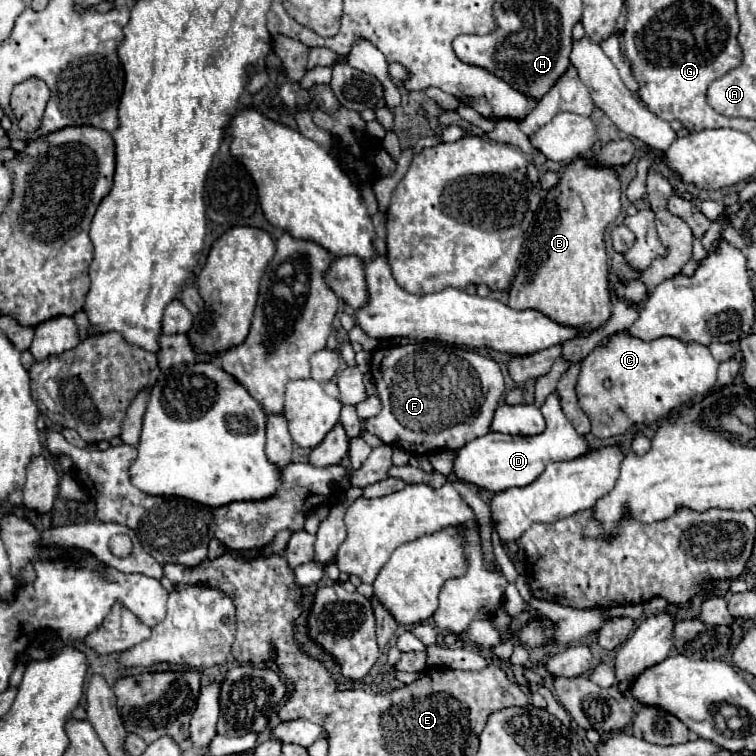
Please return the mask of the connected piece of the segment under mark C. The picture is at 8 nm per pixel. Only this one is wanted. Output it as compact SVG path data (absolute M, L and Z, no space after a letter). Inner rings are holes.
M627 330L615 332L607 338L607 344L599 344L591 350L591 354L583 360L581 378L577 378L577 400L581 410L591 420L591 434L595 438L611 438L631 432L639 424L653 424L669 416L671 410L687 404L699 394L709 394L715 388L719 362L711 356L707 346L697 342L681 342L677 338L655 338L653 342L645 342L641 338L633 338ZM605 378L611 380L611 388L605 388Z

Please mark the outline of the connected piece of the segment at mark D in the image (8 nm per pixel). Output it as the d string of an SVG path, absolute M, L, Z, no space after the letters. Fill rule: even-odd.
M541 408L547 418L547 430L537 436L511 436L489 432L481 438L471 440L467 446L457 450L457 460L453 472L457 478L487 488L491 492L503 492L513 486L531 484L549 462L557 460L573 460L591 450L589 442L575 432L565 414L557 414L557 408Z

